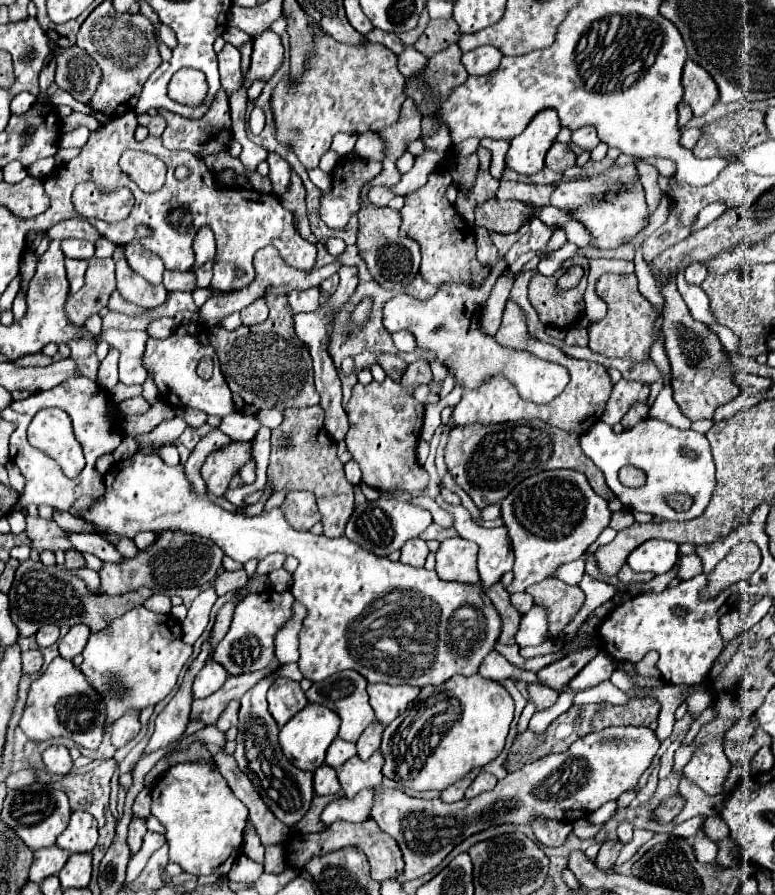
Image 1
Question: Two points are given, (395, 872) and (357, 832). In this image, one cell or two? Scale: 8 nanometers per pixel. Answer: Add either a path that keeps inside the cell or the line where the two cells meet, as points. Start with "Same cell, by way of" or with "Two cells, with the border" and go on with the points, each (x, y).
Same cell, by way of (375, 854)

